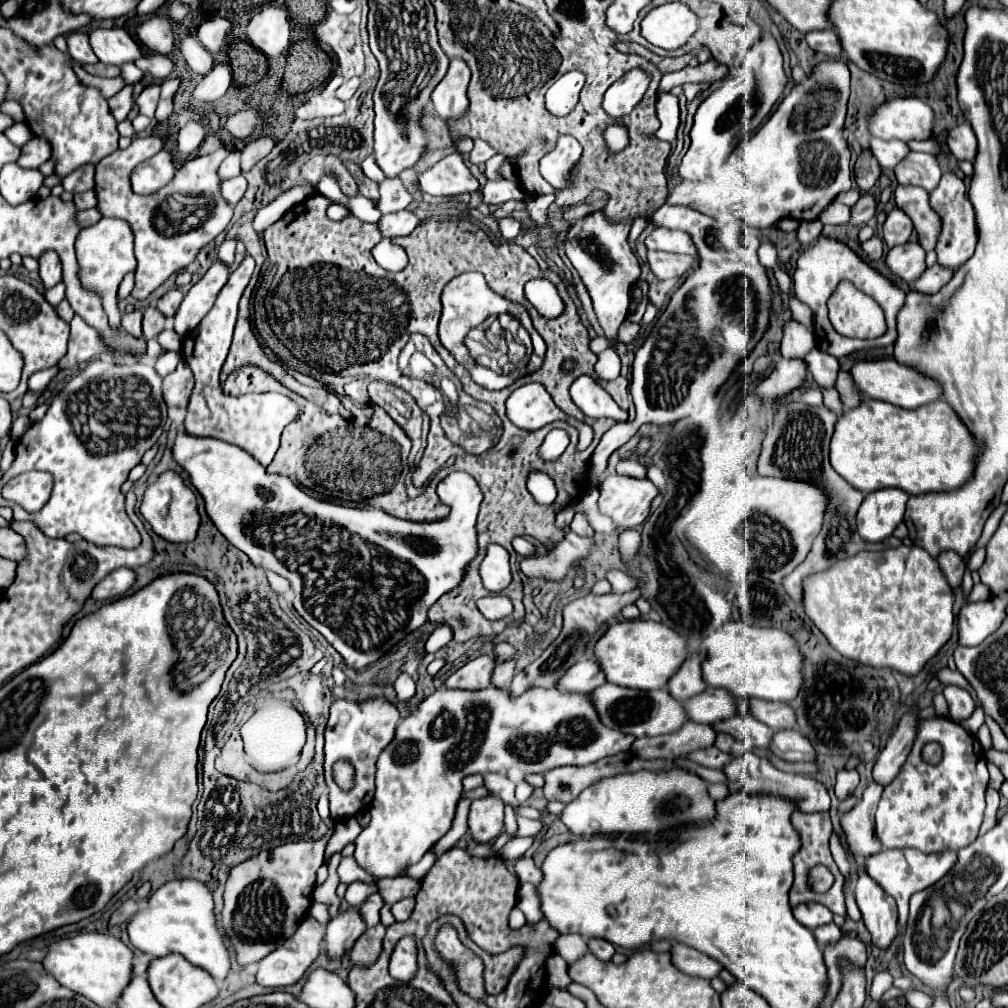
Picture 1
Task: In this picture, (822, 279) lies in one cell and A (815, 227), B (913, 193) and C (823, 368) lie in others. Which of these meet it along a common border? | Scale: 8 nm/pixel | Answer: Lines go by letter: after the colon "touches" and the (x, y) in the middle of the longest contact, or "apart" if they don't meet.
A: touches (811, 244)
B: apart
C: touches (827, 352)

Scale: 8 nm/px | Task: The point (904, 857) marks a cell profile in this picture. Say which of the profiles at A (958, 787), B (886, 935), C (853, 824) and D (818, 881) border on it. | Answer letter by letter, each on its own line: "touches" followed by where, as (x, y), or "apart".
A: touches (918, 850)
B: touches (885, 894)
C: touches (870, 854)
D: apart

